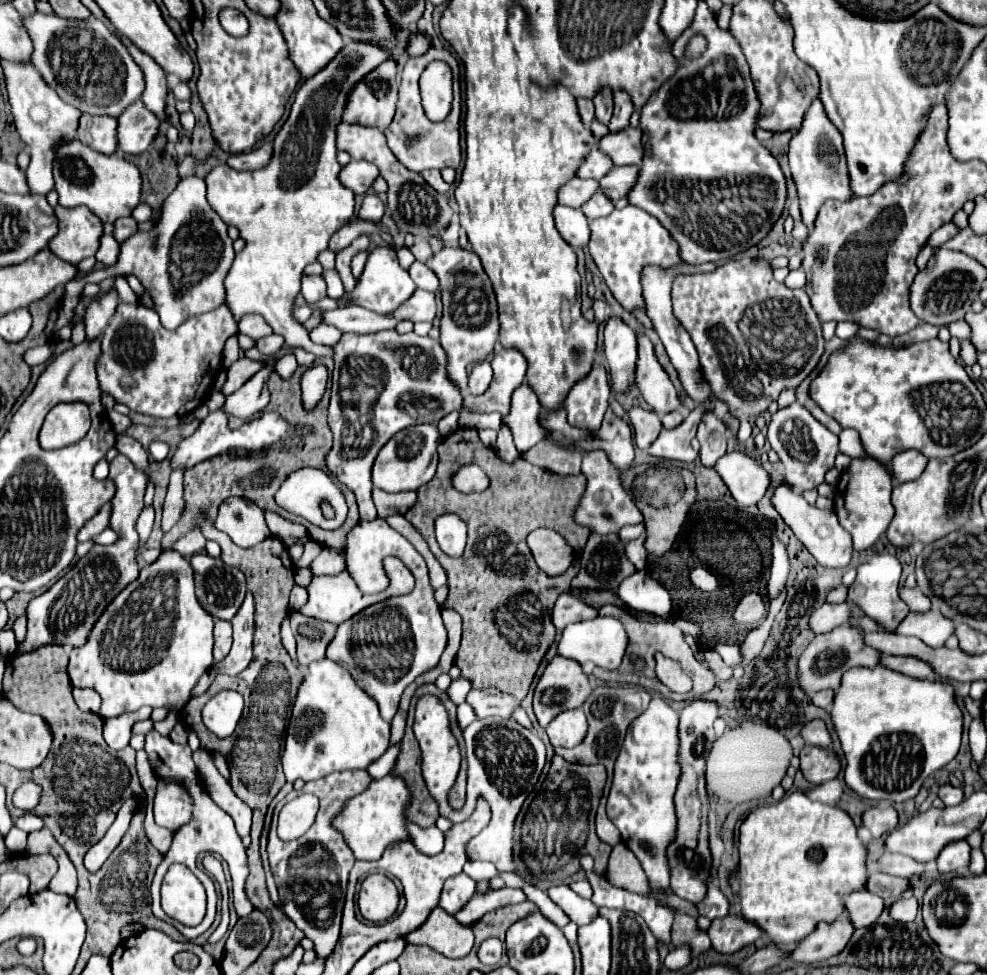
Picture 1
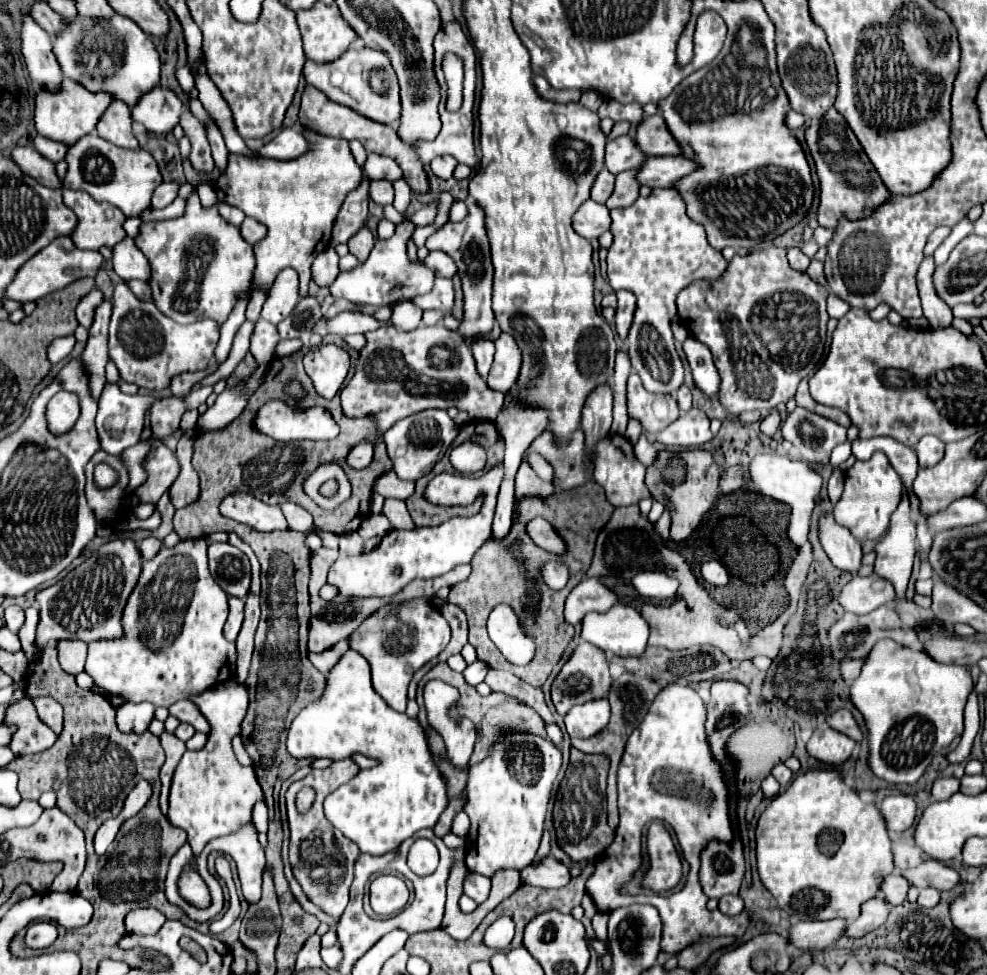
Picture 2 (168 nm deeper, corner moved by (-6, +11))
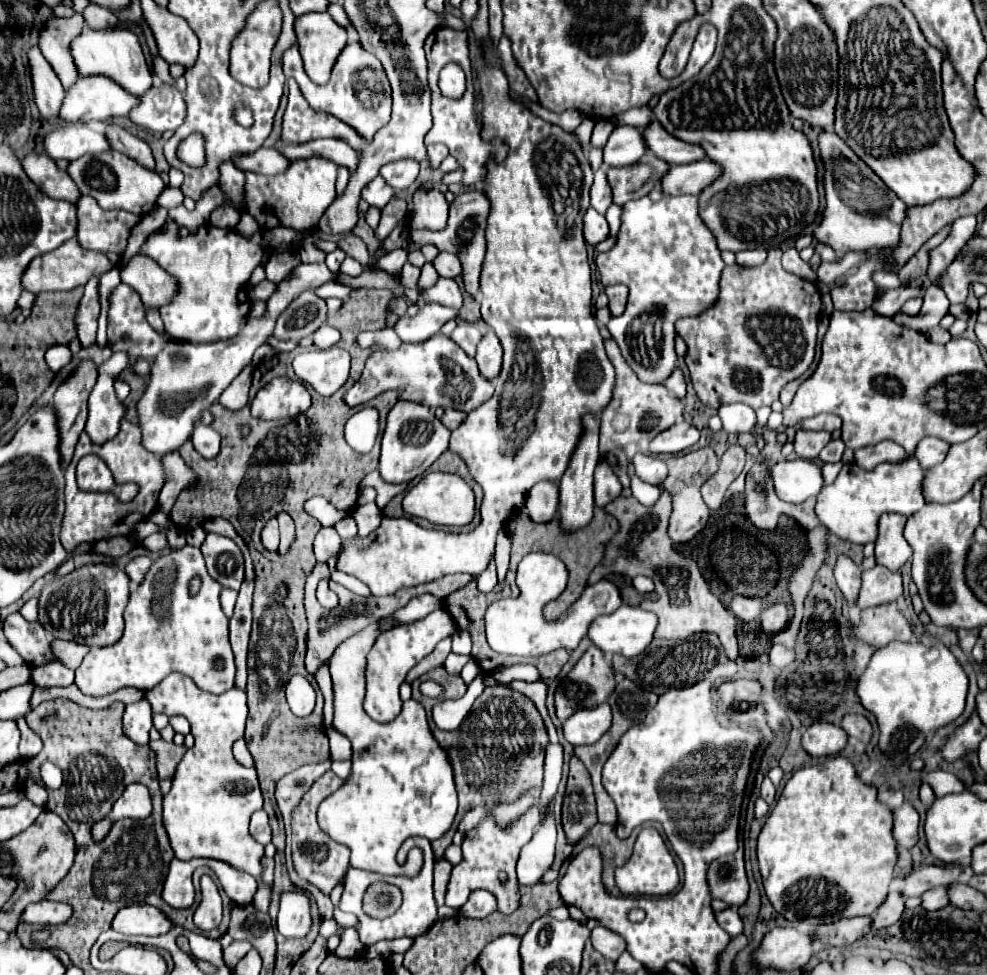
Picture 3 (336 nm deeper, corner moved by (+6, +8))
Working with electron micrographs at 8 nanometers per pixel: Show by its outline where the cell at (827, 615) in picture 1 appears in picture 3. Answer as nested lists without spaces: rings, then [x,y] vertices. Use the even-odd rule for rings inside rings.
[[[875,566],[863,572],[863,586],[859,592],[859,608],[879,606],[903,596],[903,580],[899,572],[889,572],[885,566]]]

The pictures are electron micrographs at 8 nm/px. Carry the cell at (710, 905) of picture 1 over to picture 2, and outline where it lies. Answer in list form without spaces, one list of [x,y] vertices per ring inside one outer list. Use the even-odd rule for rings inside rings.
[[[723,895],[719,899],[719,911],[725,915],[737,915],[743,911],[743,899],[739,895]]]

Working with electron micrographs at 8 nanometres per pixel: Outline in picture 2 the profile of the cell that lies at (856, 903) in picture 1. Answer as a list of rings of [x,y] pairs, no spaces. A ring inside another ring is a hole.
[[[887,875],[887,877],[883,877],[883,881],[881,881],[881,895],[883,895],[883,899],[885,899],[885,903],[887,905],[899,905],[905,897],[907,897],[907,889],[909,889],[909,883],[903,879],[903,877],[899,877],[899,875]]]

